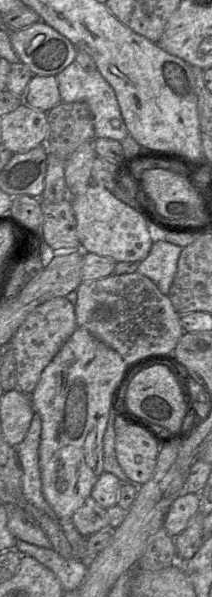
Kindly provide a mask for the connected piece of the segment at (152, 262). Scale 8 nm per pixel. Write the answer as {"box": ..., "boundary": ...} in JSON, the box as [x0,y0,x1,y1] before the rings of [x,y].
{"box":[137,239,182,295],"boundary":[[[156,239],[148,256],[139,263],[137,273],[150,278],[164,295],[168,295],[182,250],[178,245]]]}

